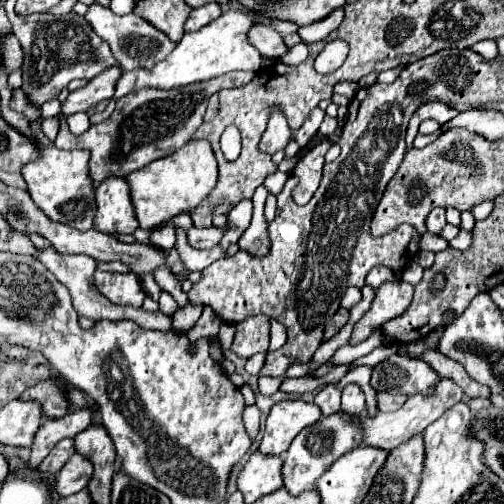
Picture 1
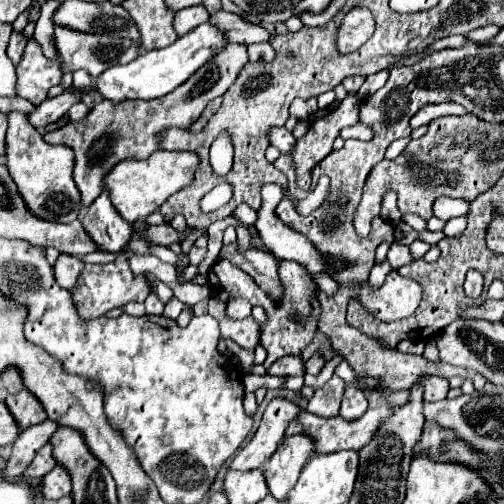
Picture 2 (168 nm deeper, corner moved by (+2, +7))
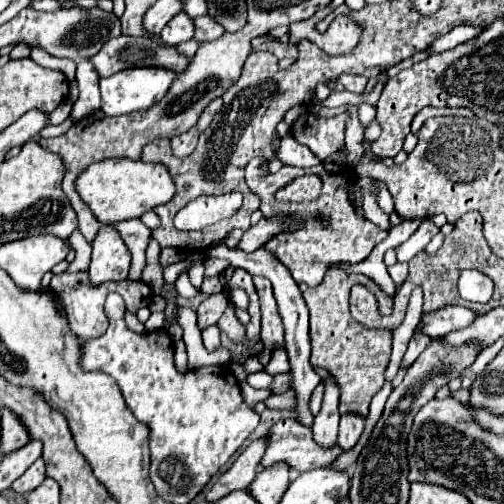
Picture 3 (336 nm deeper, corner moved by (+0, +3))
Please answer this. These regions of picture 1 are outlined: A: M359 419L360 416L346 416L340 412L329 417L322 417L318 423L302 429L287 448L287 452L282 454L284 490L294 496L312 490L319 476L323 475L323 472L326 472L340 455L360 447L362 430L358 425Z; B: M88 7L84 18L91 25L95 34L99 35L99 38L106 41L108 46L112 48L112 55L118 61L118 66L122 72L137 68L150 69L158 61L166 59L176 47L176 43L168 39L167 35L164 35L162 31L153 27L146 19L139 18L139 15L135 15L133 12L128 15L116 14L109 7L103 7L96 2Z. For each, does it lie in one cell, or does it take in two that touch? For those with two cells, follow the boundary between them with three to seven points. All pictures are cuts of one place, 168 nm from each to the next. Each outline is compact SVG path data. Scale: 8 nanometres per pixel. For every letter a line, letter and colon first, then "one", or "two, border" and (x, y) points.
A: one
B: one

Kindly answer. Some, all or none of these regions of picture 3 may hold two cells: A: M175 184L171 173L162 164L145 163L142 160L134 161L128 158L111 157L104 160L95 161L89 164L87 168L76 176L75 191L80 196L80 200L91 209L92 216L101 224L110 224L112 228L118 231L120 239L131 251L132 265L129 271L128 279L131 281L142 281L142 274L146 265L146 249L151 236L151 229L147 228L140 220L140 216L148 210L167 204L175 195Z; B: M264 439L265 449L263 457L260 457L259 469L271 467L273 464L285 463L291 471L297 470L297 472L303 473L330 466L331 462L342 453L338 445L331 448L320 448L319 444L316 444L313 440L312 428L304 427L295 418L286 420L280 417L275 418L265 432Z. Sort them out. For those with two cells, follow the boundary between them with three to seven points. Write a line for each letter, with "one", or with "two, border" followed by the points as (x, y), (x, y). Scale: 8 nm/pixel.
A: two, border (139, 218), (135, 217), (109, 223)
B: one

